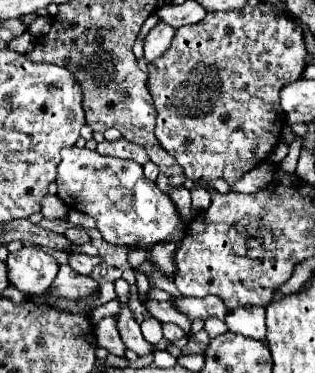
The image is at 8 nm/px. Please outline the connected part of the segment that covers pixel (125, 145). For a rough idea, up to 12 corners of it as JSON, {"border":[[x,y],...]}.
{"border":[[102,141],[98,153],[148,163],[142,147],[126,141]]}

